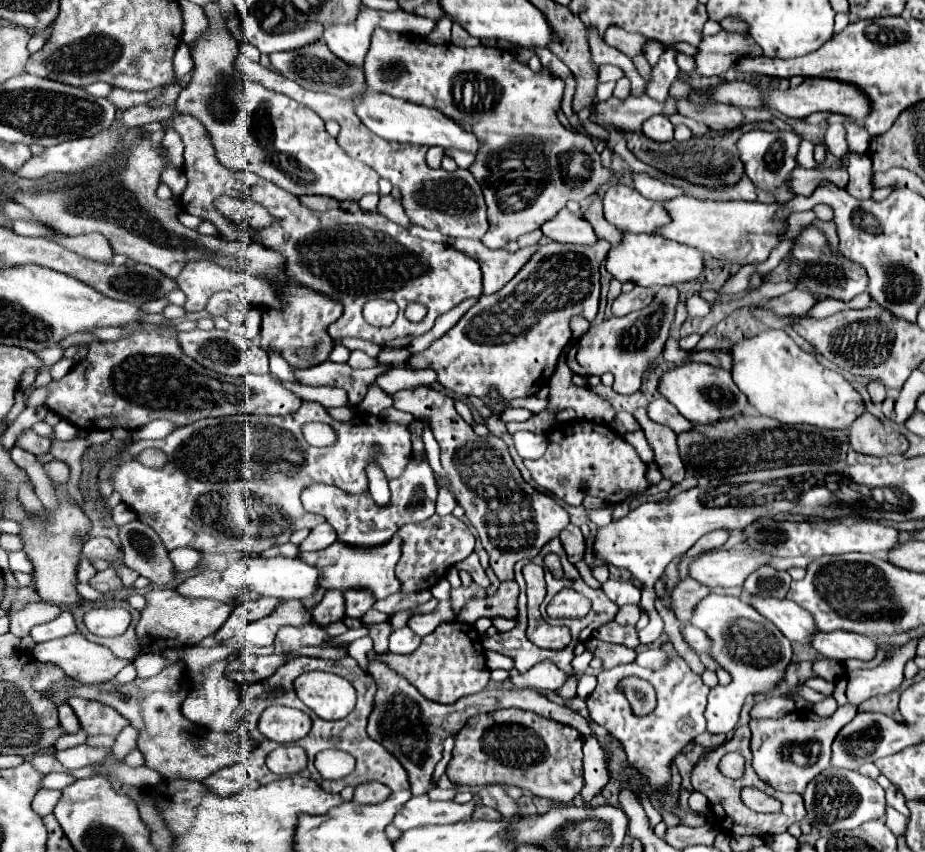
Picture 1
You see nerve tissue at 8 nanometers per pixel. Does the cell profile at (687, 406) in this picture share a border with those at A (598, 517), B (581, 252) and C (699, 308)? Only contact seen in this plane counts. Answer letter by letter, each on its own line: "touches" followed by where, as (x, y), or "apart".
A: apart
B: apart
C: apart

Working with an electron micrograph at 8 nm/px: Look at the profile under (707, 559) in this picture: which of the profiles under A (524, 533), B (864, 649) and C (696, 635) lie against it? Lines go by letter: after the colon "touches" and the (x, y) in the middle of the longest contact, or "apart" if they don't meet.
A: apart
B: apart
C: apart

